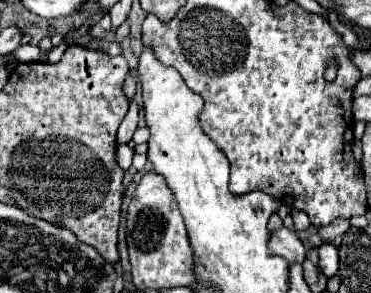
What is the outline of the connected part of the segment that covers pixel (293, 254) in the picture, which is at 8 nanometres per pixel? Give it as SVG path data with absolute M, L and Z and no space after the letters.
M276 229L274 233L270 233L270 241L268 241L270 251L274 251L276 255L284 257L288 263L302 263L304 261L304 243L302 239L288 229Z

